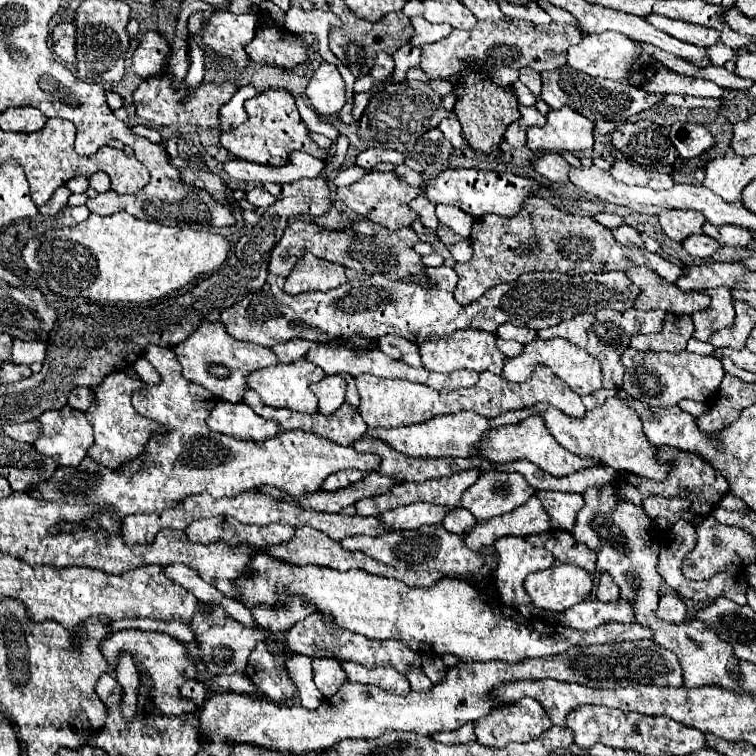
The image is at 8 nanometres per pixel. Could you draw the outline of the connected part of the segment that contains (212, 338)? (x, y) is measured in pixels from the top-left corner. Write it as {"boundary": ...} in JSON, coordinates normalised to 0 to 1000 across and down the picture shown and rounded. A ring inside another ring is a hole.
{"boundary":[[[269,425],[242,454],[237,454],[231,462],[234,478],[242,485],[242,496],[245,501],[269,509],[271,515],[276,515],[284,525],[295,528],[295,530],[306,530],[306,533],[316,533],[319,522],[324,520],[324,496],[329,496],[332,491],[340,491],[345,485],[353,483],[364,483],[366,472],[361,470],[358,462],[353,459],[340,459],[337,454],[321,454],[308,448],[295,427],[276,427]]]}

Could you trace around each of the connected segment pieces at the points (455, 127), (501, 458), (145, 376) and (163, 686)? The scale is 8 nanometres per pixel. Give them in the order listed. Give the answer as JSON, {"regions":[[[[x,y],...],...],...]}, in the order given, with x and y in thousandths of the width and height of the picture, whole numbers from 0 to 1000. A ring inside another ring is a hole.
{"regions":[[[[594,155],[594,157],[586,157],[581,171],[586,173],[589,184],[597,187],[599,194],[610,194],[615,189],[612,184],[612,176],[610,176],[610,165],[607,165],[607,157],[604,155]]],[[[702,549],[687,560],[679,560],[679,562],[668,562],[668,565],[655,565],[655,567],[647,567],[639,581],[631,586],[631,602],[634,607],[644,607],[647,602],[647,610],[655,612],[655,615],[668,615],[668,612],[679,612],[679,610],[689,610],[689,607],[697,607],[702,612],[708,612],[716,623],[721,626],[729,626],[734,631],[745,631],[745,628],[753,628],[753,626],[761,626],[771,618],[782,618],[782,615],[792,615],[790,610],[784,607],[769,607],[766,602],[758,602],[753,597],[747,597],[747,591],[742,591],[731,575],[726,575],[724,565],[721,565],[721,557],[716,554],[716,549]]],[[[187,472],[179,483],[176,483],[176,488],[184,493],[184,499],[189,501],[189,504],[194,504],[194,507],[208,507],[208,501],[210,501],[210,496],[202,491],[202,485],[194,480],[194,475],[192,472]]],[[[155,835],[155,837],[147,837],[142,845],[136,845],[131,858],[147,882],[155,882],[157,869],[163,864],[171,864],[176,869],[176,877],[179,877],[184,893],[189,896],[189,890],[194,890],[200,896],[200,906],[202,906],[200,930],[216,946],[242,946],[242,943],[253,943],[255,938],[261,938],[255,927],[239,925],[239,919],[237,919],[237,909],[247,901],[247,885],[250,885],[250,898],[258,896],[258,874],[247,869],[247,861],[237,848],[226,845],[218,837]]]]}

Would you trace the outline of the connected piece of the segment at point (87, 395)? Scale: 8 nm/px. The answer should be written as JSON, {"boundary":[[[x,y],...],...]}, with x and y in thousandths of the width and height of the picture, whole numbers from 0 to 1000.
{"boundary":[[[99,512],[99,515],[91,520],[89,533],[91,533],[97,541],[112,544],[112,541],[123,533],[123,520],[120,520],[118,512]]]}

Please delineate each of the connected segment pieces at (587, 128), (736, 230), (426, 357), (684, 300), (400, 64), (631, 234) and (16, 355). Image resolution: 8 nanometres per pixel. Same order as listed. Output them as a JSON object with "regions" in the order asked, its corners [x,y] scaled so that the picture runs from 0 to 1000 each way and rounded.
{"regions":[[[[739,144],[724,149],[721,168],[700,168],[697,194],[731,202],[766,202],[784,194],[784,160],[761,149],[758,144]]],[[[933,295],[930,308],[943,313],[951,324],[967,324],[967,327],[988,327],[996,319],[993,308],[985,300],[970,300],[970,298],[946,300],[940,295]]],[[[607,435],[594,448],[567,448],[567,454],[560,454],[554,462],[557,462],[557,475],[562,480],[562,488],[578,493],[626,488],[631,493],[649,491],[655,496],[663,496],[665,478],[668,478],[668,470],[655,459],[655,443],[636,435]]],[[[853,351],[832,353],[827,364],[848,382],[837,403],[840,409],[848,409],[848,411],[877,409],[893,417],[914,417],[919,411],[935,409],[940,401],[940,393],[935,388],[901,385],[898,380],[882,374],[866,358],[858,358]]],[[[536,60],[528,67],[520,70],[520,81],[522,81],[522,97],[517,107],[533,107],[536,97],[541,89],[549,89],[554,83],[557,75],[557,65],[546,62],[546,60]]],[[[821,298],[821,300],[813,300],[813,303],[808,303],[808,308],[811,308],[813,319],[819,319],[821,324],[851,327],[851,319],[848,319],[845,308],[843,308],[837,300],[832,300],[832,298]]],[[[17,451],[15,462],[15,480],[22,483],[44,483],[44,480],[57,480],[60,475],[60,454],[57,451]]]]}

